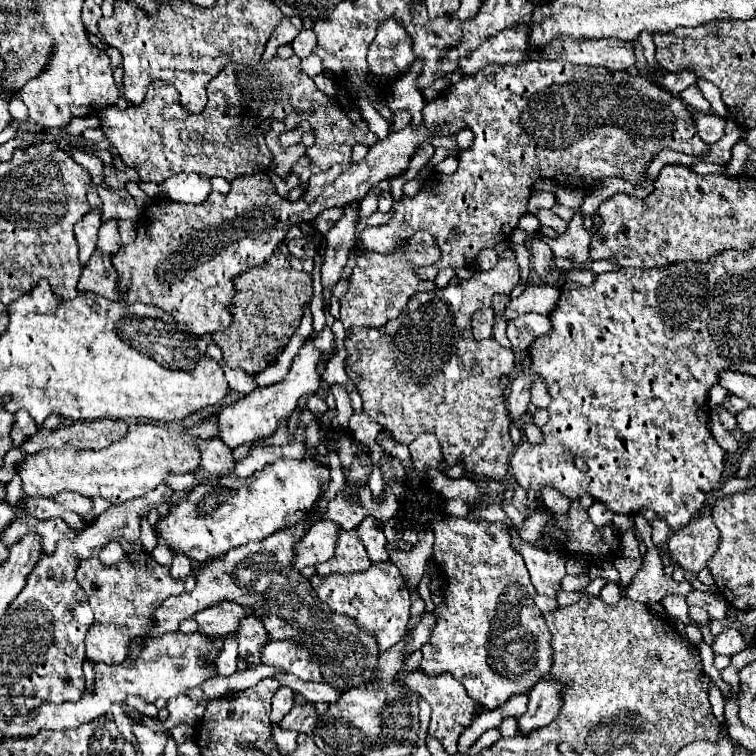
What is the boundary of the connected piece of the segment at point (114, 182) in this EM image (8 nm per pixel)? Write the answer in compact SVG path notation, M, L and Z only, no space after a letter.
M104 165L104 177L106 185L110 189L124 189L124 183L126 181L140 181L138 173L132 171L132 169L126 169L126 171L120 171L118 169L112 170Z

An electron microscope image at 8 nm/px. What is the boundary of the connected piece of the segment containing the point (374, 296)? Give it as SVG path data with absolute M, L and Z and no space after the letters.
M417 232L394 253L364 251L356 257L354 271L350 275L350 287L340 301L340 321L346 329L350 327L382 327L392 317L398 317L406 307L408 299L418 291L434 291L432 281L422 281L416 275L416 267L438 261L440 253L434 237L428 232Z

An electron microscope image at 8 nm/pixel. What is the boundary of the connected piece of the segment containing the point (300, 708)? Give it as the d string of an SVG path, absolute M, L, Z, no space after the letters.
M306 701L304 705L294 705L290 709L290 713L286 715L286 721L282 721L282 725L290 727L290 729L296 729L296 731L312 733L316 729L316 721L318 721L316 705Z

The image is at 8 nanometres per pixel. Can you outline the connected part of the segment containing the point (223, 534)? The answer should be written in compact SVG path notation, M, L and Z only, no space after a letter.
M310 457L300 461L278 459L246 479L240 479L234 473L198 473L192 491L186 493L178 505L170 507L168 517L158 521L156 531L174 553L182 551L192 561L196 559L202 563L220 557L234 547L246 545L248 541L260 541L278 529L294 527L310 515L310 509L328 489L328 475L328 463L312 461Z

